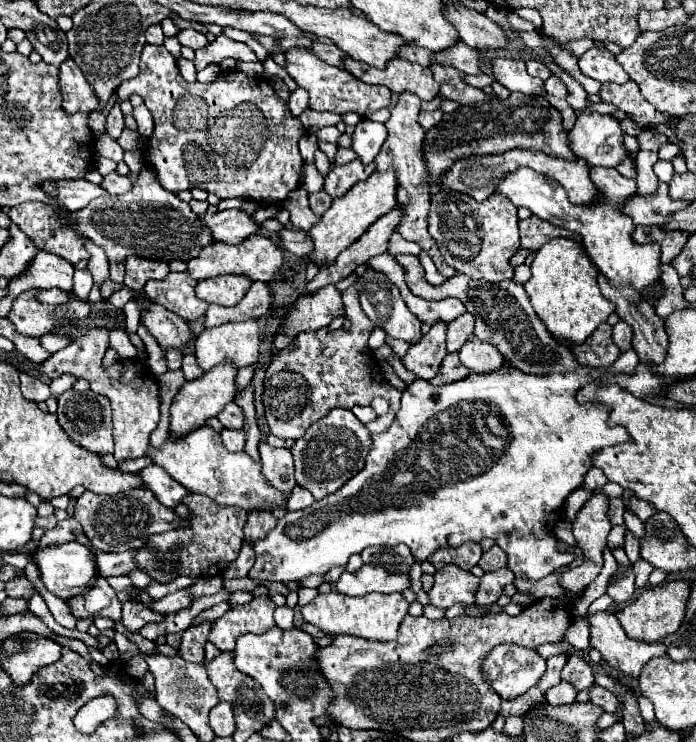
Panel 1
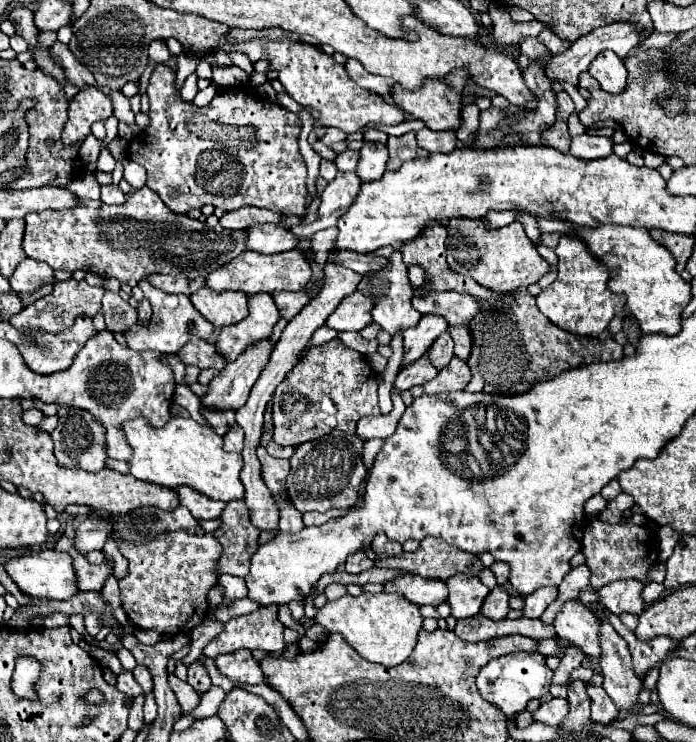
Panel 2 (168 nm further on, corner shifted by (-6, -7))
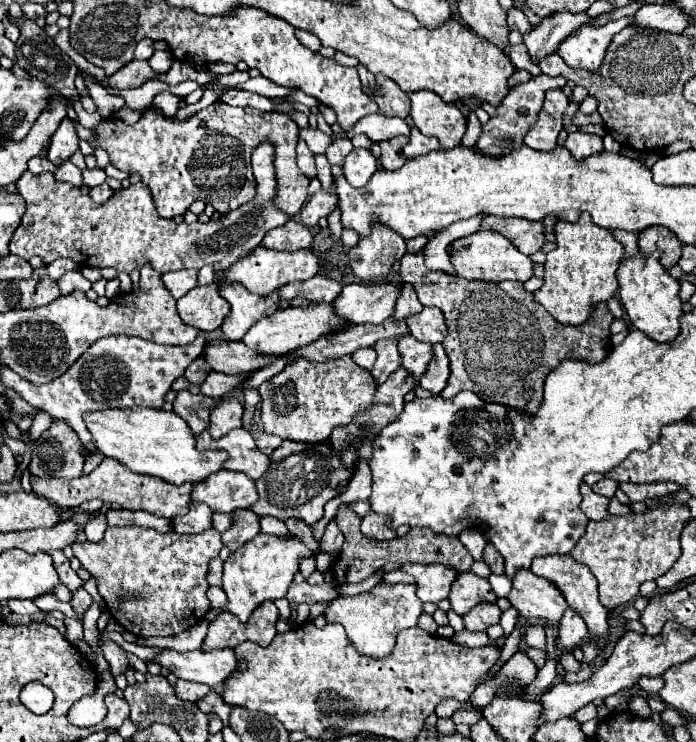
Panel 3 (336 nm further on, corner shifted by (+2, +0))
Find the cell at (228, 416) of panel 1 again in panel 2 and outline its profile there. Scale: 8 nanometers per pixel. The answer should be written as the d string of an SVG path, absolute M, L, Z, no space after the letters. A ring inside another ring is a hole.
M201 406L199 412L203 414L203 418L207 420L207 424L219 434L223 436L235 422L235 412L233 410L217 410L217 408L207 408Z

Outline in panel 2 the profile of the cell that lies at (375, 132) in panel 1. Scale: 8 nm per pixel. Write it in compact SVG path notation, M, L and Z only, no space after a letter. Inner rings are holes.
M365 142L365 146L361 148L361 158L359 158L355 172L363 182L373 182L373 180L379 180L383 176L385 164L387 164L385 144Z

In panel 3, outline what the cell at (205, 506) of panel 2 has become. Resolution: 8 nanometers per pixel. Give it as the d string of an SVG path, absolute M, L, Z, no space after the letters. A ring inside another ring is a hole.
M217 471L205 485L193 485L191 501L207 503L213 513L231 513L239 507L251 507L257 501L255 483L239 471Z

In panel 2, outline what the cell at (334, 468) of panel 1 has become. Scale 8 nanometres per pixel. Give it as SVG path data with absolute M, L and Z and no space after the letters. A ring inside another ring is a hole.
M333 430L327 436L299 444L291 456L291 468L285 482L285 492L281 492L301 514L305 512L327 512L331 508L351 508L359 494L359 484L365 476L365 466L361 462L363 442L357 434L345 434Z

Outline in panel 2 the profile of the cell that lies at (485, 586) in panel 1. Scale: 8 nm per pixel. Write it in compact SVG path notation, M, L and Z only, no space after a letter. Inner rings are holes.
M495 586L489 596L485 598L483 602L483 608L481 608L481 614L491 618L491 620L503 620L509 612L509 596L505 590L501 590L499 586Z

